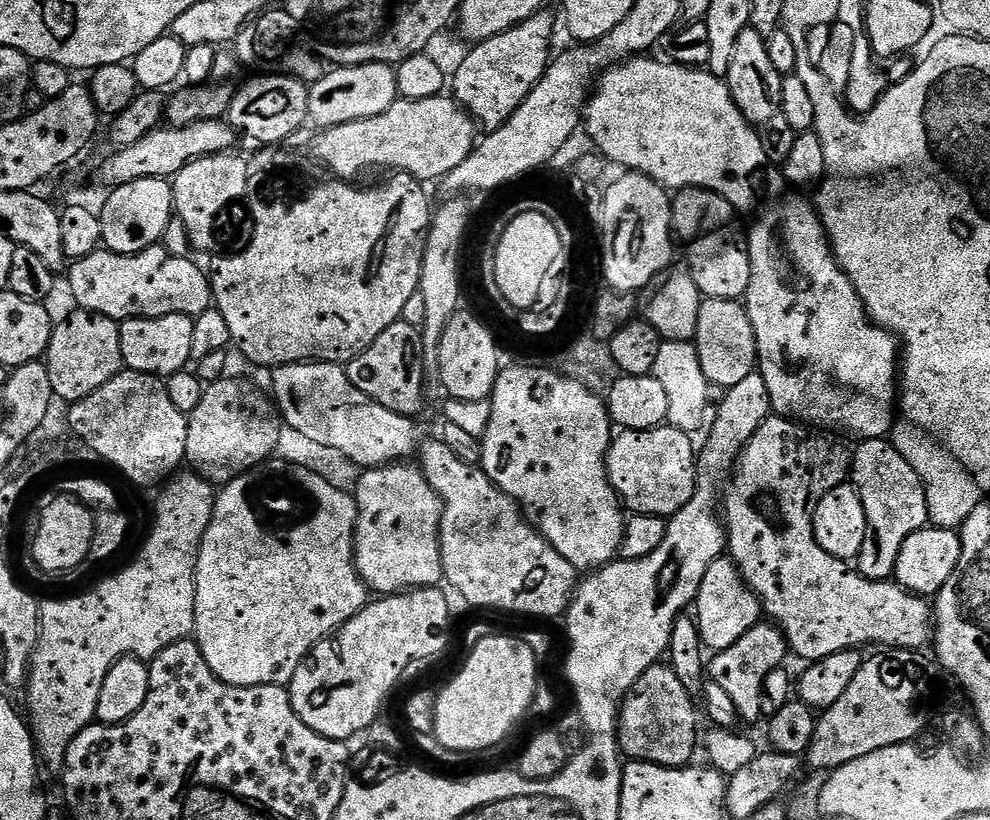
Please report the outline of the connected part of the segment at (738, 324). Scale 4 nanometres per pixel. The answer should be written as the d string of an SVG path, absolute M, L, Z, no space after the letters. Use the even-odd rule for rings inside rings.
M705 299L700 305L698 330L694 341L698 358L702 358L702 370L709 385L727 390L738 386L742 378L757 371L756 339L754 326L748 317L748 309L739 300Z

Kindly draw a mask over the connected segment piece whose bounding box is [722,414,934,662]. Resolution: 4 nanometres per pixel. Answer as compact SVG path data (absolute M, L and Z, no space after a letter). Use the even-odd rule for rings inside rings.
M775 414L769 416L766 422L762 422L762 426L758 426L758 430L748 440L747 446L742 450L739 460L736 461L722 488L722 523L726 533L727 555L740 567L745 582L751 586L756 597L760 599L763 615L776 627L782 629L784 637L788 639L789 649L795 655L797 652L802 659L808 660L804 662L822 662L830 654L838 654L842 650L863 649L863 644L880 644L876 646L887 646L892 650L901 650L900 648L916 650L912 648L920 648L927 640L928 643L930 640L930 625L934 620L934 612L929 601L925 597L916 595L915 592L906 591L900 584L892 580L866 578L861 572L856 571L849 561L834 558L834 554L826 554L826 550L822 550L822 546L818 546L818 538L814 538L814 510L818 506L818 502L827 492L834 490L834 486L845 483L852 470L850 448L844 444L839 444L836 440L831 440L831 438L836 439L823 431L813 430L799 422L790 422L789 417Z

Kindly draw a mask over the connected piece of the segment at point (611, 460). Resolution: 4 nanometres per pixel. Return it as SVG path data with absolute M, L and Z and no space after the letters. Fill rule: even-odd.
M661 426L637 432L621 431L613 435L612 445L608 447L608 477L629 513L641 516L662 516L671 518L690 498L696 489L697 445L692 445L693 437L687 432Z

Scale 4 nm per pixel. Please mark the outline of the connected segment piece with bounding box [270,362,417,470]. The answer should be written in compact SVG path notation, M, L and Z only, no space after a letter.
M305 362L302 364L282 364L271 369L271 395L282 417L283 423L301 434L306 434L311 441L319 445L330 446L346 454L347 458L359 466L361 470L383 468L385 464L403 461L416 448L416 420L410 416L403 416L394 410L386 410L374 398L362 394L354 382L350 382L347 371L339 364L322 364L319 362Z

